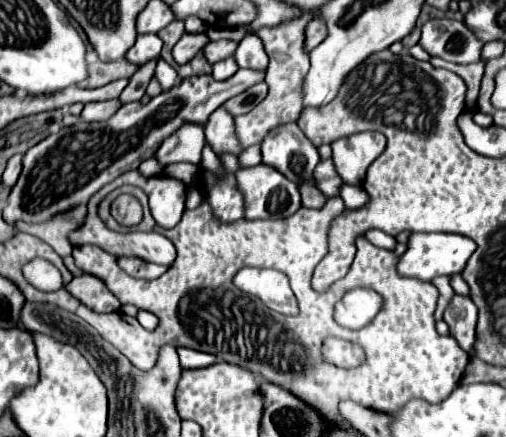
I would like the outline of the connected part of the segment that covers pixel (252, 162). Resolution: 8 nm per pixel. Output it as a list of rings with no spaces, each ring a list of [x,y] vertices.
[[[260,145],[247,147],[243,153],[238,156],[242,168],[258,165],[262,162]]]

